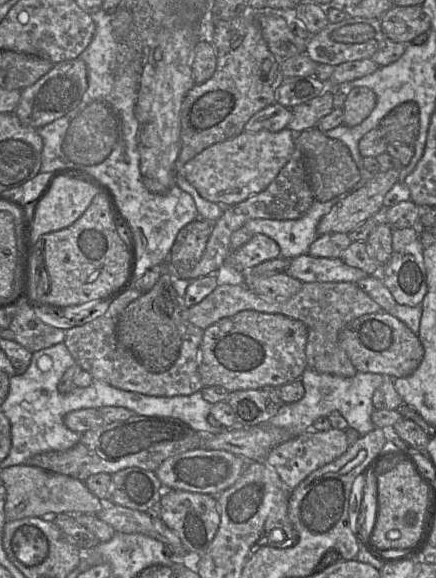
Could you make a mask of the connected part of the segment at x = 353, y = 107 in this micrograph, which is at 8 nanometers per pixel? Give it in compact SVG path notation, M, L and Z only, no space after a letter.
M351 88L343 106L343 124L348 127L361 124L372 113L376 103L377 96L370 88Z

